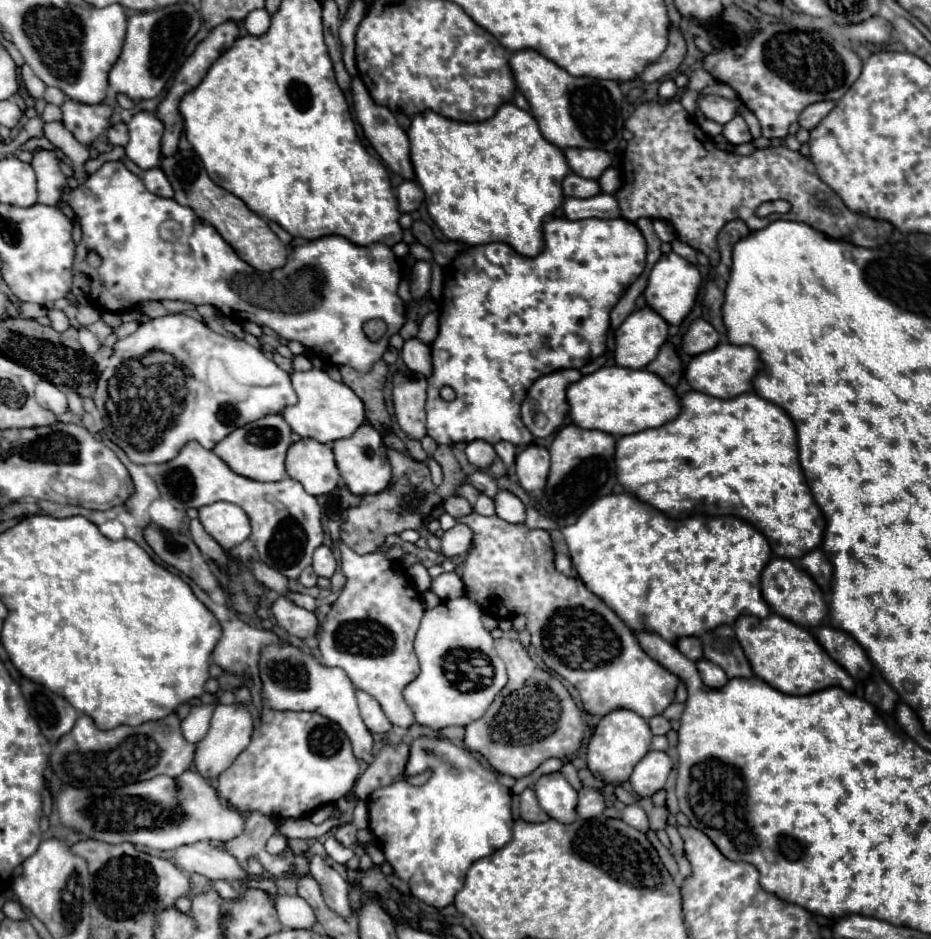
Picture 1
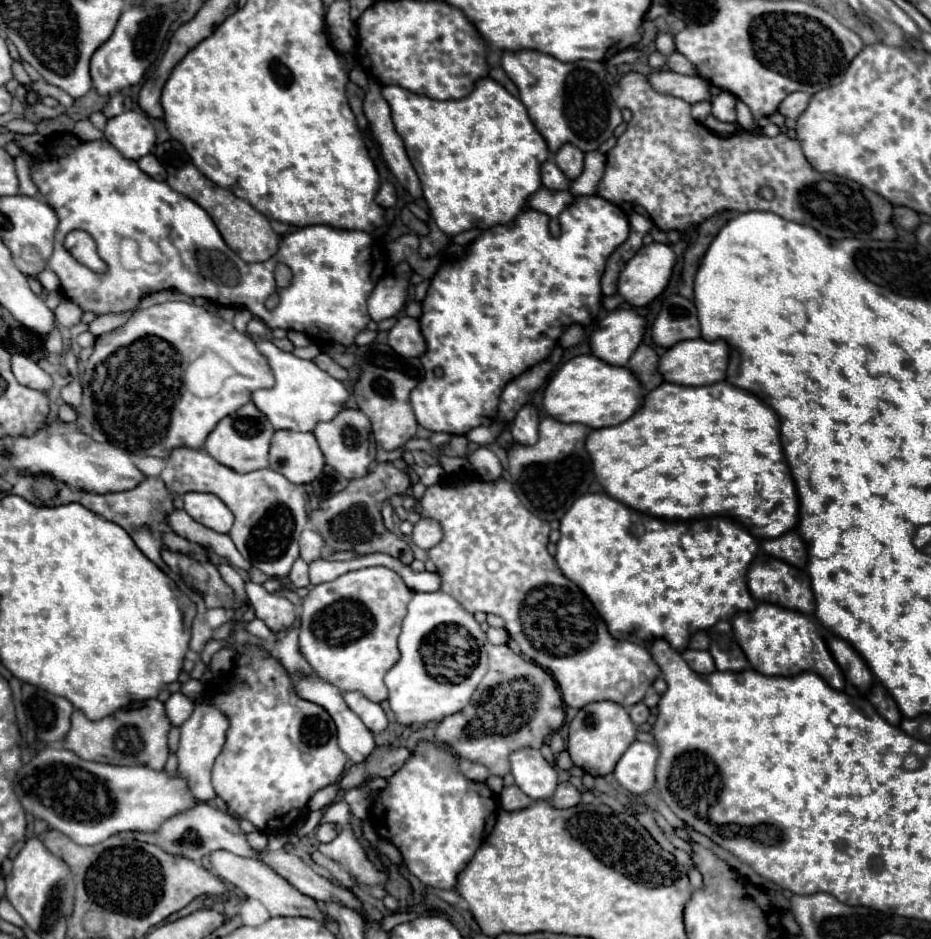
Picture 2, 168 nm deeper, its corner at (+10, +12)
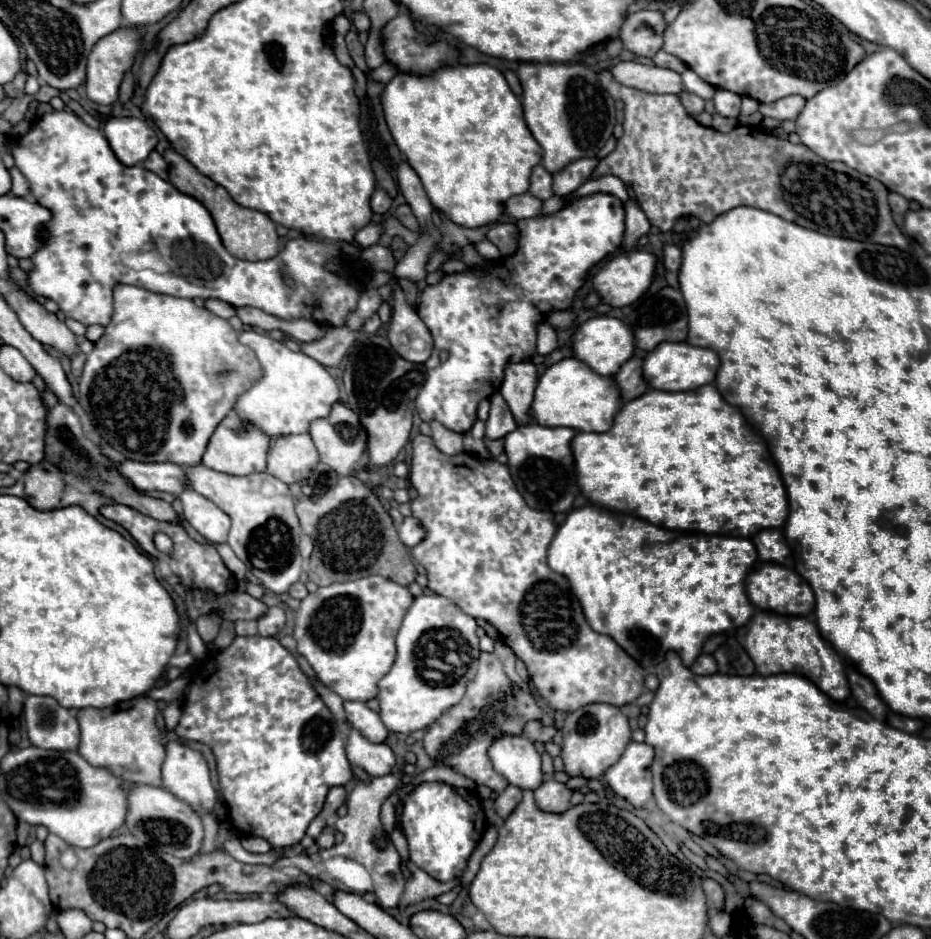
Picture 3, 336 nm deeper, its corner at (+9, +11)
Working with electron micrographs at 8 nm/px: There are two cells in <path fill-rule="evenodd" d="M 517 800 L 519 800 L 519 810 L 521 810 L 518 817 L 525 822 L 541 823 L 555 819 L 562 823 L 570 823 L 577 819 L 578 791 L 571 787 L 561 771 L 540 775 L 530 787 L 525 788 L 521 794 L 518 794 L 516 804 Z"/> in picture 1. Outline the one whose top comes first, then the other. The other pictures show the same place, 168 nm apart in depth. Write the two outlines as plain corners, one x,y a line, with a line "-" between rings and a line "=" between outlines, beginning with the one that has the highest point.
561,771
540,775
531,787
539,806
542,806
550,819
562,823
574,822
577,819
578,791
571,787
=
531,786
525,788
521,794
518,794
516,804
517,800
519,800
519,810
521,810
521,814
518,814
518,817
523,819
523,821
541,823
550,820
550,816
543,811
542,806
539,806
539,802

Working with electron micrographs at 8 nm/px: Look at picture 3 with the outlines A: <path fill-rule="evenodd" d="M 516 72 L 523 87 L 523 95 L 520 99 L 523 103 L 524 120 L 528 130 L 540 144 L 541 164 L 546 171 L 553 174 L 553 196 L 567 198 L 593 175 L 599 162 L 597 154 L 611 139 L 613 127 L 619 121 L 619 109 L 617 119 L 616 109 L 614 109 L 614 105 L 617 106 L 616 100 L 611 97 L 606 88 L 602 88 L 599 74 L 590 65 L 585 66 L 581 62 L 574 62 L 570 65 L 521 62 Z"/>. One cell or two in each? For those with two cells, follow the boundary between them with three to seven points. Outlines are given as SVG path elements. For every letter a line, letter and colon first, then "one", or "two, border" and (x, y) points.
A: two, border (596, 158), (582, 157), (574, 159), (553, 174)

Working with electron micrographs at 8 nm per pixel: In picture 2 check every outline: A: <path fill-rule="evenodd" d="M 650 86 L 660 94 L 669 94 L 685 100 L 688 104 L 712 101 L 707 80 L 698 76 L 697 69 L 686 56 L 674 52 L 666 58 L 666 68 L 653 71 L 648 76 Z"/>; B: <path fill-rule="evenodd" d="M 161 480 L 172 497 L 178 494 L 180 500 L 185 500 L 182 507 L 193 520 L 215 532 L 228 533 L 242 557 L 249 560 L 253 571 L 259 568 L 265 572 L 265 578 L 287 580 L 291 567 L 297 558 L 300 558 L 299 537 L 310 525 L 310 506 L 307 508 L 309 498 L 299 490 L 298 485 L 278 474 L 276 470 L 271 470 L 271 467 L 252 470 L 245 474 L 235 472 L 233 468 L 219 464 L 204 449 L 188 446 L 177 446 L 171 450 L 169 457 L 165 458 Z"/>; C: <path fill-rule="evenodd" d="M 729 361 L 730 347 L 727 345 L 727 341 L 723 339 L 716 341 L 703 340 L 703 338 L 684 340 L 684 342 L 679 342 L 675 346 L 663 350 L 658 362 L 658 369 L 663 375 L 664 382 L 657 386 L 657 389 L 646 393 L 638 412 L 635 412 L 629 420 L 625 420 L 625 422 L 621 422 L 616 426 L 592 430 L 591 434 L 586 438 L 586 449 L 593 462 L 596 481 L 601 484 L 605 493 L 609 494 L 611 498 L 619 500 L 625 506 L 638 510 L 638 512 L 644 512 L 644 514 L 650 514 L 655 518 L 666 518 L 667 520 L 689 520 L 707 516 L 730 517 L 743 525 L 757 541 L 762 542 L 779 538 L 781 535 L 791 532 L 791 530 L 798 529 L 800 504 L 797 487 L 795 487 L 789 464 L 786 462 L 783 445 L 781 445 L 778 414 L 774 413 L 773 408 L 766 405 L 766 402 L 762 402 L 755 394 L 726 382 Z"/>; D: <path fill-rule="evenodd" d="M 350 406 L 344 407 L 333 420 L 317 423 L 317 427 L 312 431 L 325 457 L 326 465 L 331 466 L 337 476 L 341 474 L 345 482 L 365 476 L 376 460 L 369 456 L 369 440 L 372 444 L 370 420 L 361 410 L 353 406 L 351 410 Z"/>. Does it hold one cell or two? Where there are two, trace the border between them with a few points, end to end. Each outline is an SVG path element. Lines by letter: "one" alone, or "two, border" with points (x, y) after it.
A: two, border (666, 68), (668, 67), (673, 71), (686, 75), (697, 75)
B: two, border (180, 497), (187, 491), (214, 493), (233, 515), (234, 520), (228, 533)
C: two, border (664, 381), (672, 381), (682, 385), (705, 385), (715, 381), (725, 381)
D: one

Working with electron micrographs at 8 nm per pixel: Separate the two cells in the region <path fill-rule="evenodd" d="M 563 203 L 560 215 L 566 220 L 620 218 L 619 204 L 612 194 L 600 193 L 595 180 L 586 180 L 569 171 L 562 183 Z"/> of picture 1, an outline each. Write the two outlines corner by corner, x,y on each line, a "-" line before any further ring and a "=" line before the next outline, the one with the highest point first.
569,171
563,178
562,190
564,197
591,198
600,194
599,184
595,180
586,180
=
597,194
591,198
564,197
560,215
566,220
579,221
589,218
620,218
619,204
612,194

